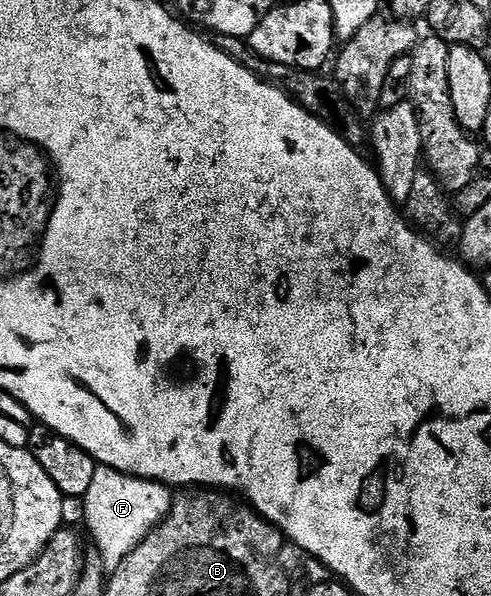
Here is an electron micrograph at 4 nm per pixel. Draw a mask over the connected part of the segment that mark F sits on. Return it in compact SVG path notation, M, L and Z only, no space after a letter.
M99 465L80 506L86 518L86 527L98 546L101 566L107 572L114 572L138 548L140 541L144 541L146 534L165 519L171 502L172 491L165 483L125 475L111 467Z

